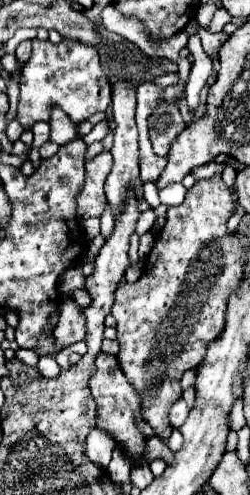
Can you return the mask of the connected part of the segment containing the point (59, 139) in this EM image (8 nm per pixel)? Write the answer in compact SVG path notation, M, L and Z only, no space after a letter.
M56 105L50 107L50 121L48 123L50 123L50 141L64 145L76 137L76 125Z

